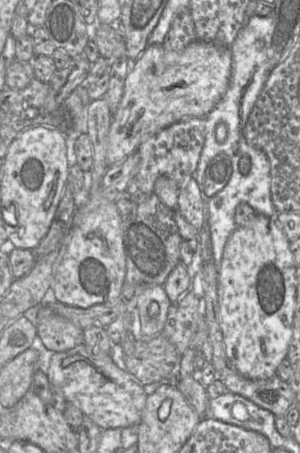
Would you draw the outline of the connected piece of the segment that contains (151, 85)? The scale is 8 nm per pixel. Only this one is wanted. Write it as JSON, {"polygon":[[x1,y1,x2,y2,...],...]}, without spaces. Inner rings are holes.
{"polygon":[[195,40,181,51,168,50,163,44,148,45,131,64,124,93,112,121,106,145,107,168,120,163,160,130,181,121,205,117,223,98,231,80,232,54,228,46]]}

